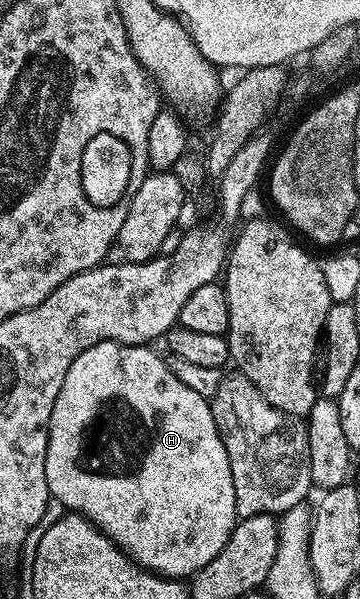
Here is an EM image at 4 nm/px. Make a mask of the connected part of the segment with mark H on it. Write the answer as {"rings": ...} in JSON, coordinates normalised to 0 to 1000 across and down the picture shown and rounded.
{"rings":[[[283,569],[247,579],[247,586],[225,586],[225,593],[203,599],[203,613],[192,613],[181,639],[169,639],[169,653],[147,673],[125,760],[125,800],[136,806],[144,831],[169,838],[178,851],[244,863],[328,917],[339,917],[394,950],[439,957],[447,963],[528,967],[572,943],[592,940],[614,913],[636,907],[636,893],[653,885],[658,868],[658,826],[647,820],[647,786],[636,786],[636,760],[625,753],[625,740],[614,740],[603,706],[592,706],[583,668],[547,659],[547,653],[528,646],[514,646],[514,639],[503,639],[503,633],[481,626],[472,608],[461,601],[450,603],[425,584],[428,581],[406,576],[339,576],[322,569]]]}

